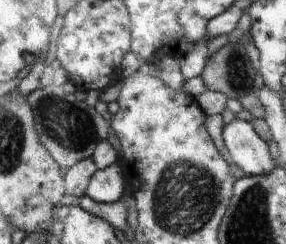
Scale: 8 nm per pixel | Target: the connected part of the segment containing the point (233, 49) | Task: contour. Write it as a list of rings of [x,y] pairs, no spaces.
[[[232,42],[208,58],[201,77],[210,91],[237,99],[244,110],[263,118],[261,103],[251,87],[256,75],[241,42]]]

